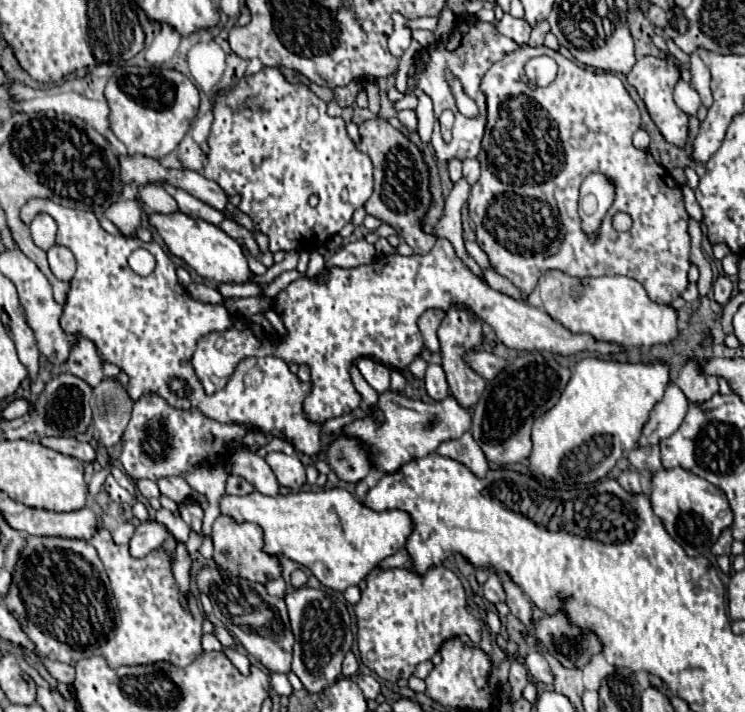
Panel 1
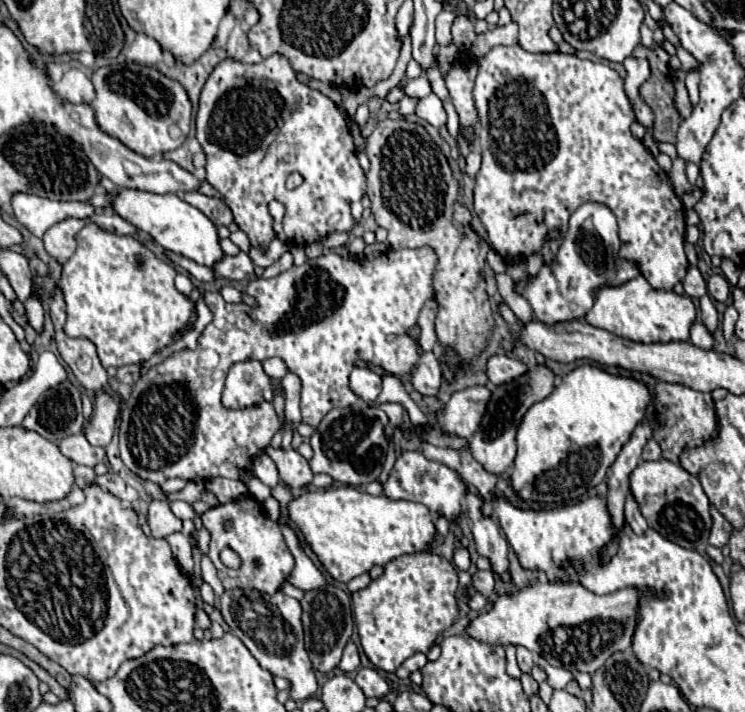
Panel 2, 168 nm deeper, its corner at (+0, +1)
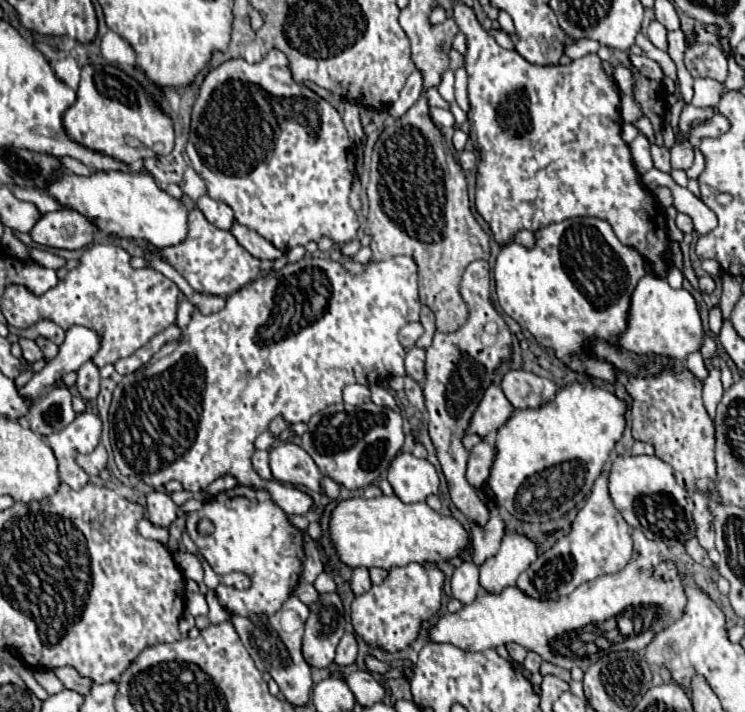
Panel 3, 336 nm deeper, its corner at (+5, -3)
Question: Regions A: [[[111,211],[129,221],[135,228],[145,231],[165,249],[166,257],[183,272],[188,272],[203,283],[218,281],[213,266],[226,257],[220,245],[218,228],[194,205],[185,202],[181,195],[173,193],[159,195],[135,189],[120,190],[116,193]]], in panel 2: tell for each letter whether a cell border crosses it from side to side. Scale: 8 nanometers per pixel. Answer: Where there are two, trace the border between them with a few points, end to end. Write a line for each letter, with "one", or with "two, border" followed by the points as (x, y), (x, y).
A: two, border (165, 250), (175, 252), (212, 268)

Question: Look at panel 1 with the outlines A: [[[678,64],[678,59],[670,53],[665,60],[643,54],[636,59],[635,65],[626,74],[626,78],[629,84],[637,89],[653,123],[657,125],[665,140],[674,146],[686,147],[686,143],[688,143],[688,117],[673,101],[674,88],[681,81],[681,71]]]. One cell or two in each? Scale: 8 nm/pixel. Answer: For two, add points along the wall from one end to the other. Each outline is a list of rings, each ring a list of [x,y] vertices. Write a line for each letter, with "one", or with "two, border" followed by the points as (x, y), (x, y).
A: one

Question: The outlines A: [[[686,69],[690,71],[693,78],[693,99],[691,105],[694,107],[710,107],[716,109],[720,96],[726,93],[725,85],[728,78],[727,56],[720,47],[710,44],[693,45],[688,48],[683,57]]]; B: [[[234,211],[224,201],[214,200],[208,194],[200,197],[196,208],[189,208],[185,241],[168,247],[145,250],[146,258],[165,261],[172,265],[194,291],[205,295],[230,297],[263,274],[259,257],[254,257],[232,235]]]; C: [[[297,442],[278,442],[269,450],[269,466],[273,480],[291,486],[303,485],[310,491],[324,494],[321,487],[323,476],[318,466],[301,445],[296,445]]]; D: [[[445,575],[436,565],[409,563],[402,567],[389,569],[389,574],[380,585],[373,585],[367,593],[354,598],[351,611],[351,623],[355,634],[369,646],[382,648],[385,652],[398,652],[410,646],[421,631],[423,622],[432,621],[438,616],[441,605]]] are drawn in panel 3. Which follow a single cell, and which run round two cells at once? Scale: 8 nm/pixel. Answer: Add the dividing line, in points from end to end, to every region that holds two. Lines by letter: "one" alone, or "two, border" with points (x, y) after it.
A: two, border (693, 78), (697, 76), (709, 77), (722, 83)
B: two, border (196, 208), (219, 228), (229, 230)
C: one
D: one

